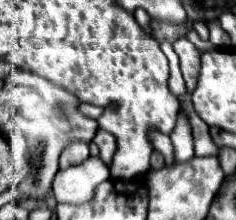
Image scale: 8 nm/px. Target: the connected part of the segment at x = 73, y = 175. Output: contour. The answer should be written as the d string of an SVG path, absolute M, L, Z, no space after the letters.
M90 156L83 164L57 172L57 176L53 180L55 200L69 202L69 204L85 204L85 202L93 200L93 196L95 196L93 188L97 188L109 177L109 168L100 157Z

